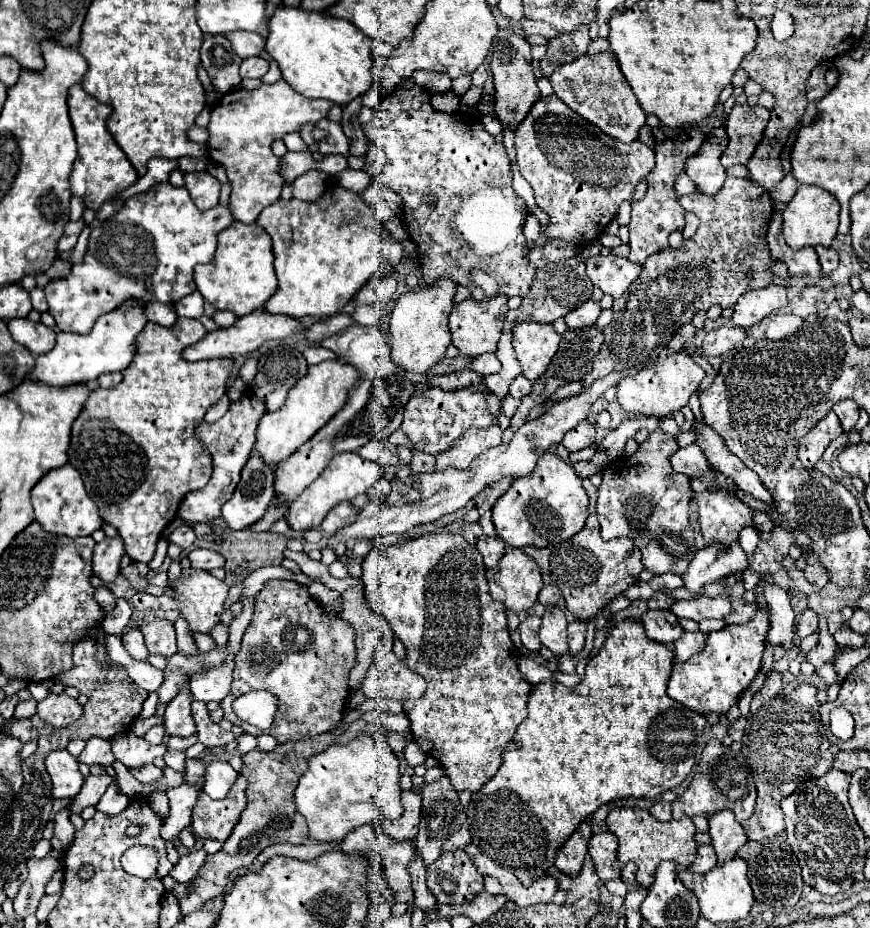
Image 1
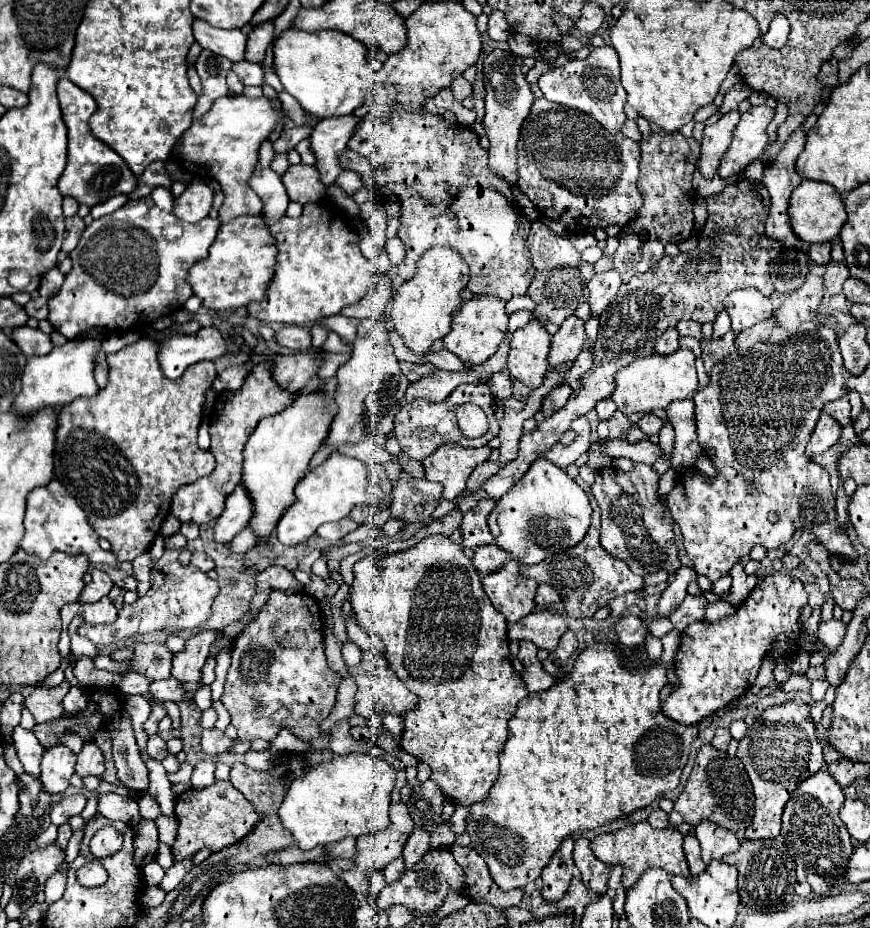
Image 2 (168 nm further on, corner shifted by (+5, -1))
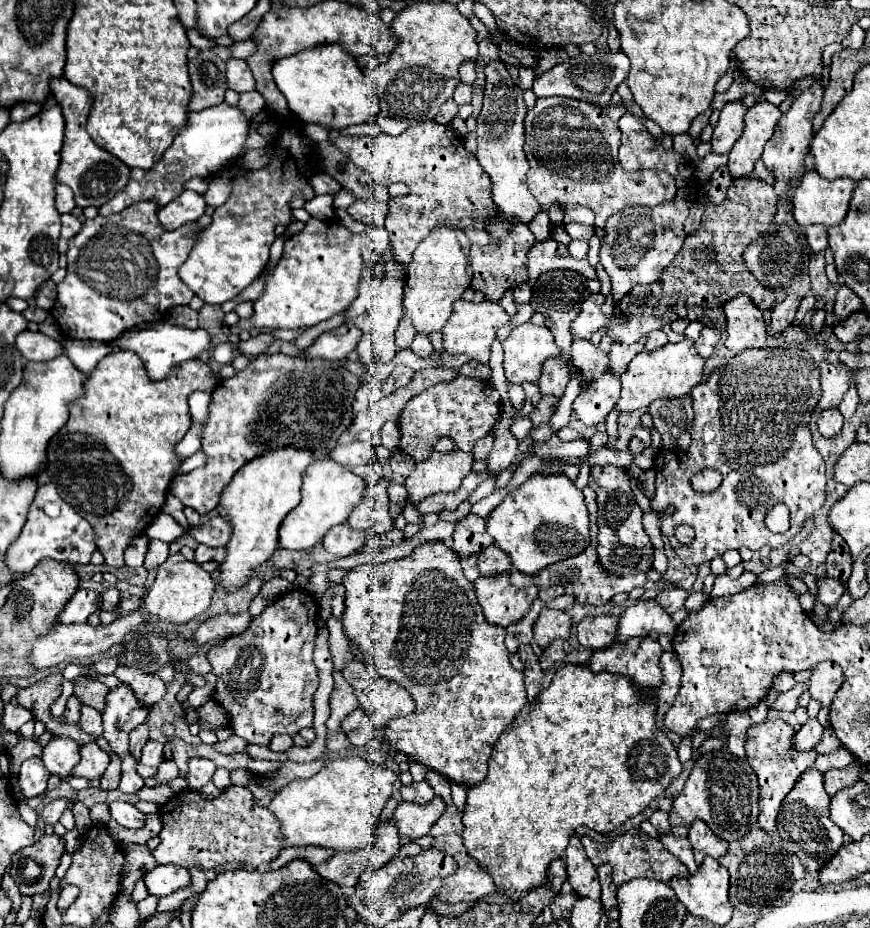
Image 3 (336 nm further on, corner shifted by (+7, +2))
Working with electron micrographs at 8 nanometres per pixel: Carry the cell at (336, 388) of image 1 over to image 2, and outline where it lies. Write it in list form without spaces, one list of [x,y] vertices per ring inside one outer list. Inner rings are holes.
[[[324,389],[300,393],[284,411],[264,417],[244,447],[242,483],[256,503],[250,527],[264,541],[276,527],[282,513],[294,503],[294,487],[306,473],[312,455],[320,449],[322,439],[334,419],[334,399]]]

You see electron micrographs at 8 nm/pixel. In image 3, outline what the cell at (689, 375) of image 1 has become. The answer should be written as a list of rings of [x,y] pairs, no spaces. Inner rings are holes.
[[[684,338],[678,344],[666,344],[656,352],[640,352],[628,364],[628,370],[620,376],[622,382],[622,396],[618,400],[618,408],[622,412],[632,412],[638,408],[646,408],[652,400],[658,398],[676,398],[686,396],[690,390],[700,384],[702,380],[704,358],[696,352],[694,342]]]

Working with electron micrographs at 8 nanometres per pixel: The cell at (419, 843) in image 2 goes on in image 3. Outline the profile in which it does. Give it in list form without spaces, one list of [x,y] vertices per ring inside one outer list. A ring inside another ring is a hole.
[[[434,796],[434,800],[430,800],[428,804],[400,802],[392,818],[400,834],[406,834],[408,838],[418,838],[430,832],[434,822],[444,814],[444,808],[446,806],[440,796]]]

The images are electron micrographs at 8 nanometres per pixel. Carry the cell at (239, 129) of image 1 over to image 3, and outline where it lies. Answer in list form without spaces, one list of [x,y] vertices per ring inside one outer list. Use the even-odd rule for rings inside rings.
[[[220,104],[216,108],[206,108],[204,112],[190,112],[186,126],[176,134],[172,146],[164,152],[162,160],[156,162],[150,170],[132,168],[130,180],[110,202],[98,208],[100,216],[110,216],[122,212],[130,204],[140,200],[154,200],[160,208],[178,198],[184,192],[184,182],[190,178],[208,178],[224,170],[232,160],[244,154],[244,142],[248,138],[250,124],[238,108]]]

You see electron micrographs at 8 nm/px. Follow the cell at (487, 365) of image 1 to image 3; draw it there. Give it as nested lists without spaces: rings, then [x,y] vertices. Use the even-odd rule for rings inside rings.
[[[416,334],[414,342],[410,344],[410,350],[416,356],[430,356],[432,354],[432,344],[430,344],[430,340],[428,340],[426,334]]]

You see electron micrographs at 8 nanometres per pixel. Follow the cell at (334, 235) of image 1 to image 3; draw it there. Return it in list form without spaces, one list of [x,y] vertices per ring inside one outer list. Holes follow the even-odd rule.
[[[310,218],[306,228],[284,242],[284,254],[272,274],[266,278],[262,296],[254,302],[254,314],[240,326],[298,330],[316,326],[344,312],[356,298],[362,272],[362,236],[352,234],[334,220]]]

